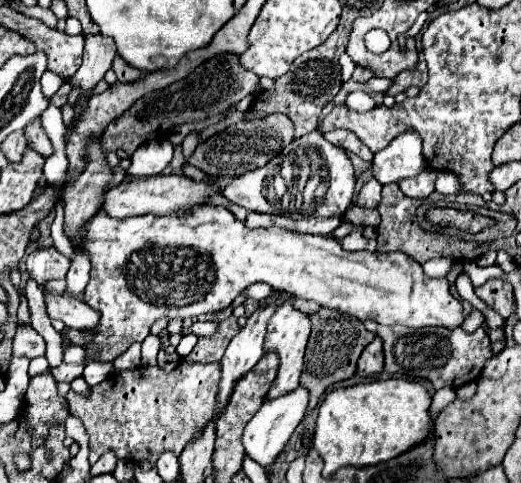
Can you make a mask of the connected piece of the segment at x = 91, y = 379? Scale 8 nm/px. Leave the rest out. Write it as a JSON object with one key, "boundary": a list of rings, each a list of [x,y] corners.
{"boundary":[[[92,361],[85,365],[83,377],[88,386],[92,387],[110,377],[110,374],[114,375],[114,373],[116,371],[113,362]]]}

